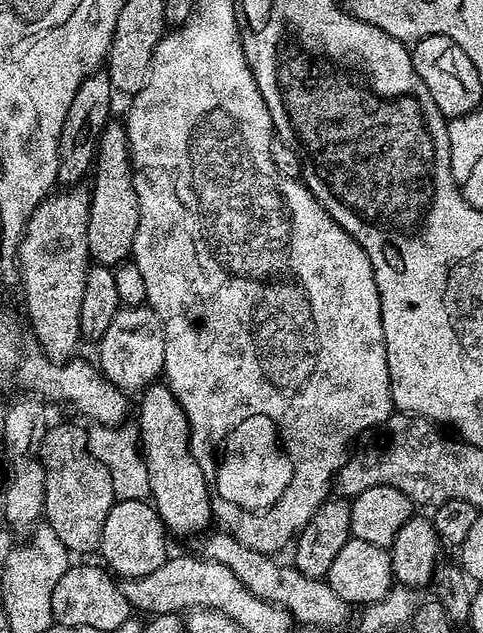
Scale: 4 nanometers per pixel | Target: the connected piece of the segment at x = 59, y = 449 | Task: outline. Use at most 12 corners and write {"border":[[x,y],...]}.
{"border":[[52,423],[43,516],[68,553],[98,553],[111,469],[79,424]]}

